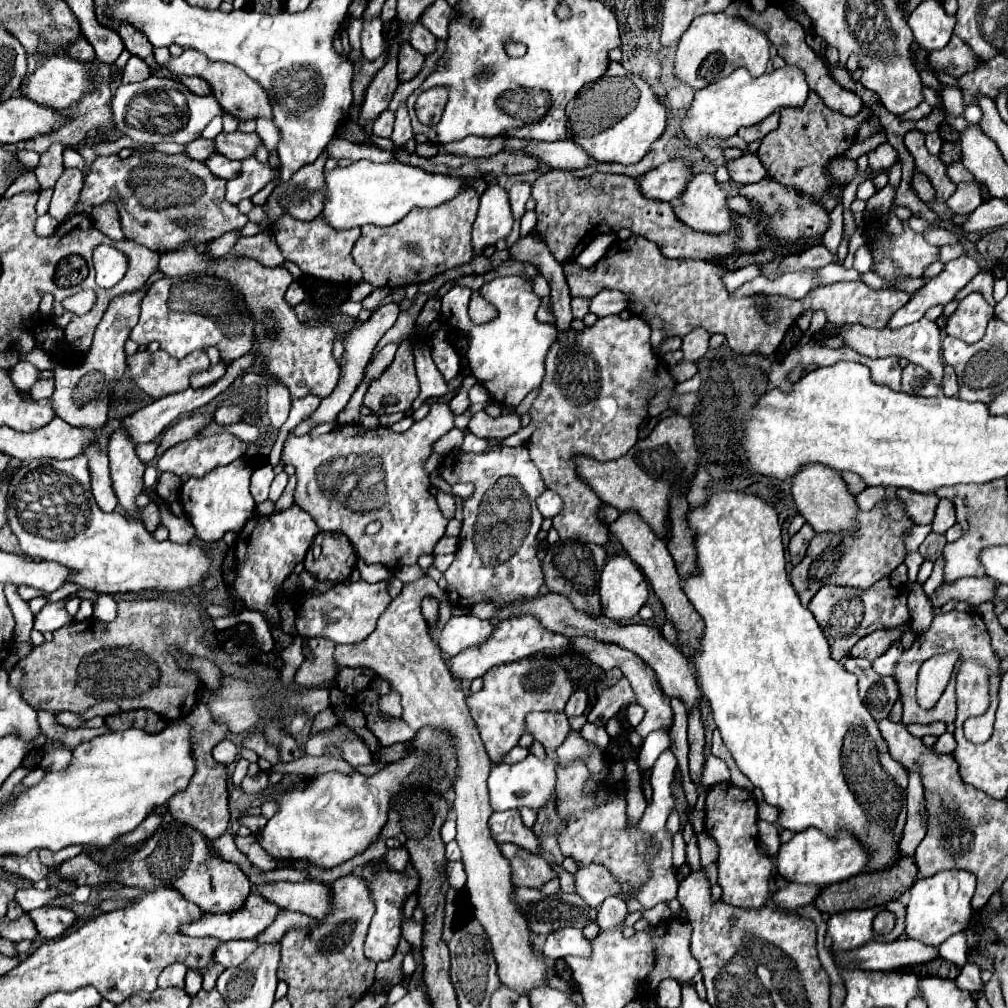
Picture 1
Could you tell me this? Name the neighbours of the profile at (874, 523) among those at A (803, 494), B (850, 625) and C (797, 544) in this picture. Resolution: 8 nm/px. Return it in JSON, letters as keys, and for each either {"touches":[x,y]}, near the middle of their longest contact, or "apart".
{"A":{"touches":[843,532]},"B":{"touches":[845,585]},"C":{"touches":[807,550]}}

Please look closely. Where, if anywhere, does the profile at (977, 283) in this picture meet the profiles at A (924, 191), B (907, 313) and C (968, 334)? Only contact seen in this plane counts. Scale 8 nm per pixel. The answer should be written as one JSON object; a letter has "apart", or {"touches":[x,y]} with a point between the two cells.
{"A":"apart","B":{"touches":[966,283]},"C":{"touches":[982,296]}}

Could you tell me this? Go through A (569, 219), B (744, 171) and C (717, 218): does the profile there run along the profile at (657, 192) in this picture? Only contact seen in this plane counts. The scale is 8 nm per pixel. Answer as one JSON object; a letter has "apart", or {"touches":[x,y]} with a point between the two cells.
{"A":{"touches":[648,197]},"B":"apart","C":{"touches":[683,189]}}

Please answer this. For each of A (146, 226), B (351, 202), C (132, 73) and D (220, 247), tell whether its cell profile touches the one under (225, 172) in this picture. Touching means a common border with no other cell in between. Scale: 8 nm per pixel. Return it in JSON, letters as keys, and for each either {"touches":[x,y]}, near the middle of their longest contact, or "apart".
{"A":{"touches":[212,173]},"B":"apart","C":"apart","D":"apart"}

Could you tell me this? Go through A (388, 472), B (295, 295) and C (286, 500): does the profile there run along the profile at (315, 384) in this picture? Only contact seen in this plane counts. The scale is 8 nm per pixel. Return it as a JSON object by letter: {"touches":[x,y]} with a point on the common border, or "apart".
{"A":"apart","B":{"touches":[284,293]},"C":"apart"}

